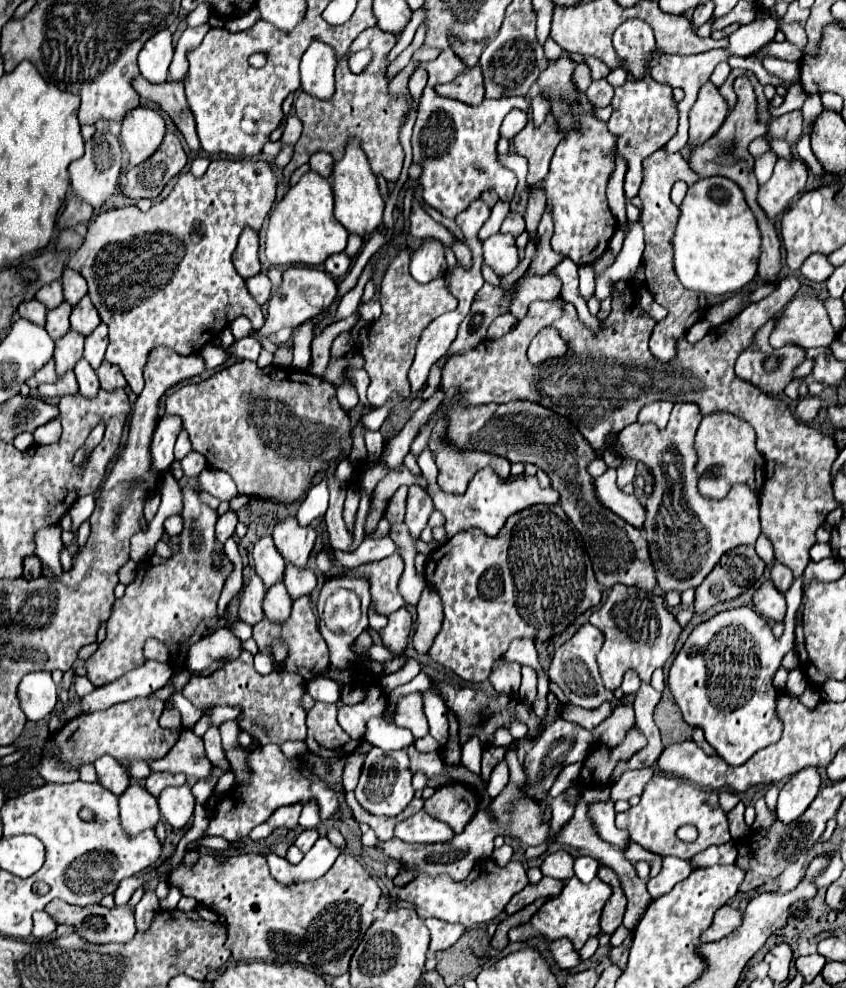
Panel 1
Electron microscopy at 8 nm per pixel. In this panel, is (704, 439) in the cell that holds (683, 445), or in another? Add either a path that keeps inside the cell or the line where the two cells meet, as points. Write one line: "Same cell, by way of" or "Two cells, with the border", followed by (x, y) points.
Two cells, with the border (704, 416), (694, 439), (694, 447), (698, 458), (696, 465), (698, 491), (701, 493), (701, 496), (704, 496)

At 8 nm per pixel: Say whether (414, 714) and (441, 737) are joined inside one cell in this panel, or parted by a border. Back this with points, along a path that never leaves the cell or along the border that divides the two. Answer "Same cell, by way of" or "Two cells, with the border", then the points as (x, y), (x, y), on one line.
Two cells, with the border (424, 693), (424, 709), (430, 726), (429, 735)

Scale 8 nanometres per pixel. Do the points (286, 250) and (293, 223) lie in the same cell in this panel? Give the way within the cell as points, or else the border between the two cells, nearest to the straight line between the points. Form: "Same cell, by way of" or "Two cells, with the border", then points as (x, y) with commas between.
Same cell, by way of (289, 237)

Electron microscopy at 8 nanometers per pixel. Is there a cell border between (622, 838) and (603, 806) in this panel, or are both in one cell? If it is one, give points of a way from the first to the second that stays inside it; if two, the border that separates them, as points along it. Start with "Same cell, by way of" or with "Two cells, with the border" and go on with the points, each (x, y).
Same cell, by way of (620, 837), (599, 815)

